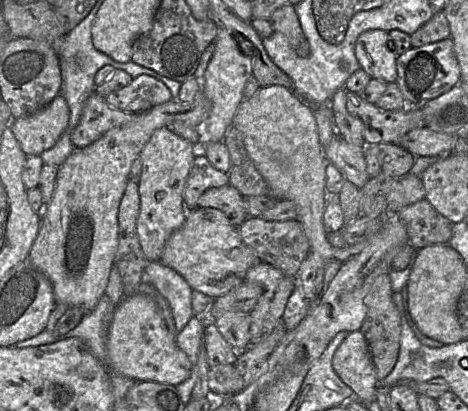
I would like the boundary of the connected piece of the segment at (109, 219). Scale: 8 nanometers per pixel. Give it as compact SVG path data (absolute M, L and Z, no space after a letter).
M201 90L190 102L172 99L147 111L134 113L134 117L129 122L108 130L86 147L75 148L58 167L52 199L42 210L38 235L28 256L28 260L50 280L56 304L78 306L85 313L97 305L105 294L110 270L114 264L118 246L118 209L133 161L140 155L155 130L168 127L176 121L197 128L207 119L210 111L211 102Z

